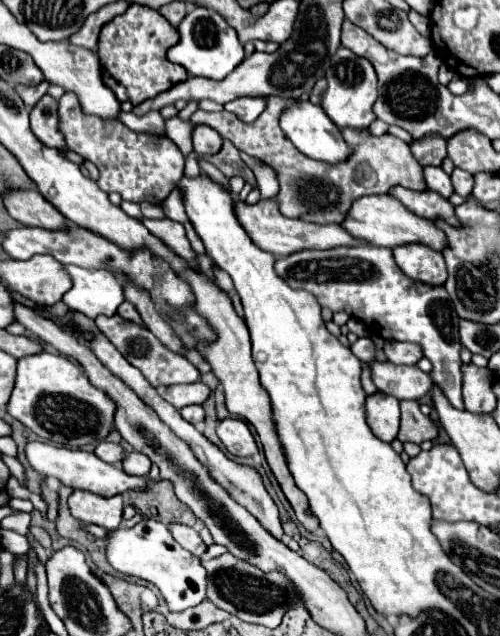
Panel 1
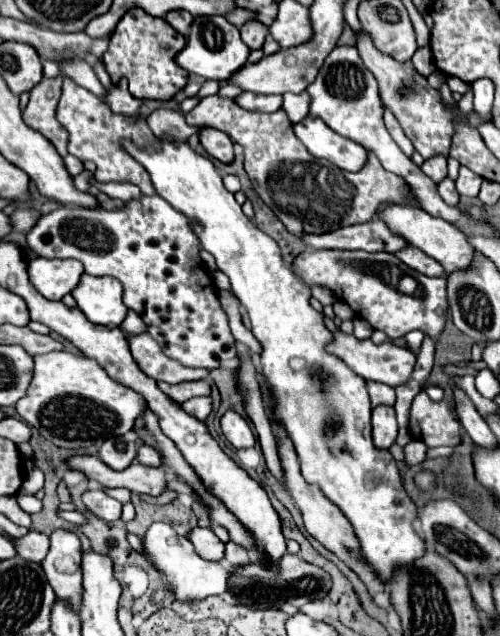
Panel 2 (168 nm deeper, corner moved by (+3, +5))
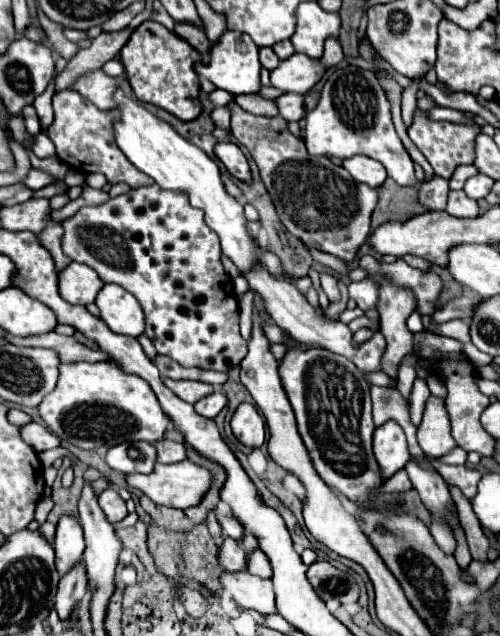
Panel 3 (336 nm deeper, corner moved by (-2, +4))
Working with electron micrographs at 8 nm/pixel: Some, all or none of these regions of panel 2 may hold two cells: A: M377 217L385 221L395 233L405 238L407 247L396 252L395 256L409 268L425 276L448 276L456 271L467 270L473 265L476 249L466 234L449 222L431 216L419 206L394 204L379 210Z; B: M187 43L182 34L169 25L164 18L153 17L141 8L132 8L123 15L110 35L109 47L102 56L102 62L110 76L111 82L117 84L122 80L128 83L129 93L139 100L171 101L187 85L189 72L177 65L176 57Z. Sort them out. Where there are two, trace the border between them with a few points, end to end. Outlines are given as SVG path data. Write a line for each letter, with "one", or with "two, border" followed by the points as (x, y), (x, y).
A: two, border (408, 245), (416, 246), (432, 257), (442, 267), (444, 274)
B: one

